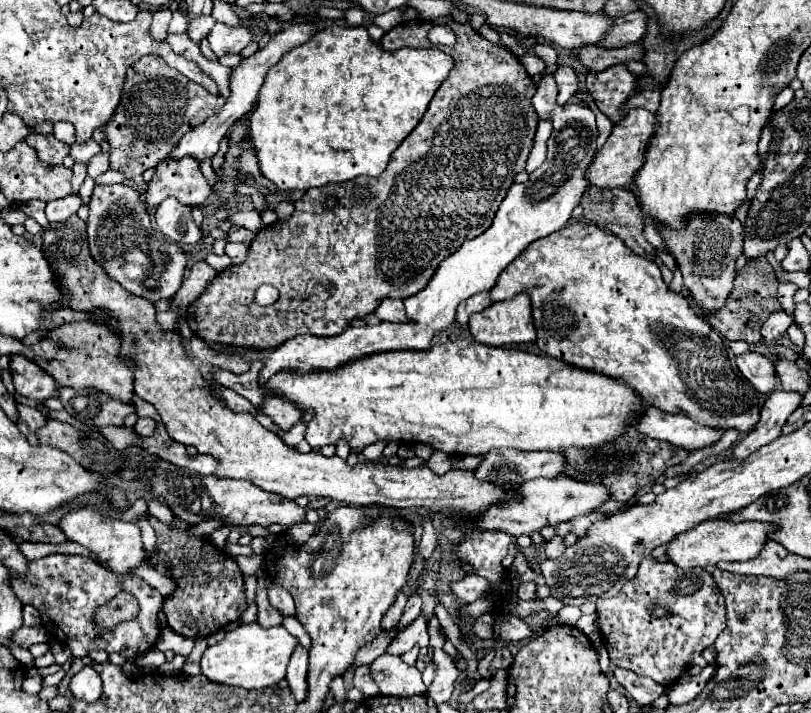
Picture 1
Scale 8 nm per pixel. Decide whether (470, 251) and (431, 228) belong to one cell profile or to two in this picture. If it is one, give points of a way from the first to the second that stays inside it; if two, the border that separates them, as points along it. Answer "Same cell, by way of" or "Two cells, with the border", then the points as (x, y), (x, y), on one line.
Two cells, with the border (425, 288), (436, 273), (440, 262), (443, 262), (450, 254), (458, 250), (464, 242), (477, 238), (490, 228), (500, 206)

